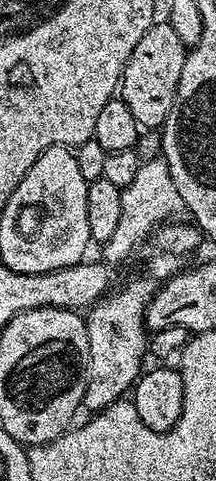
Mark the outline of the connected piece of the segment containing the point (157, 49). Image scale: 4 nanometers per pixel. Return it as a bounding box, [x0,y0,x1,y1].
[119,24,187,129]

